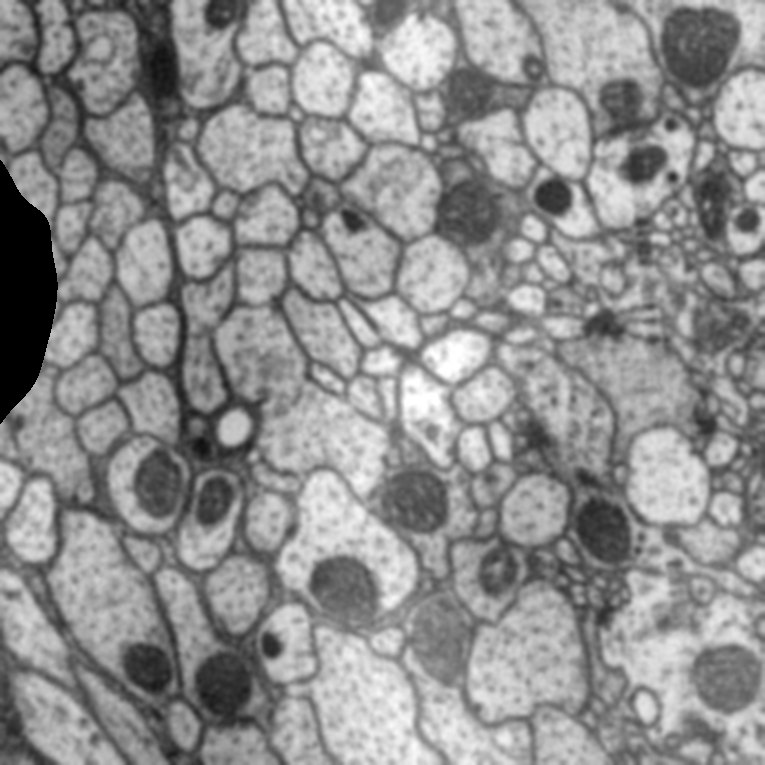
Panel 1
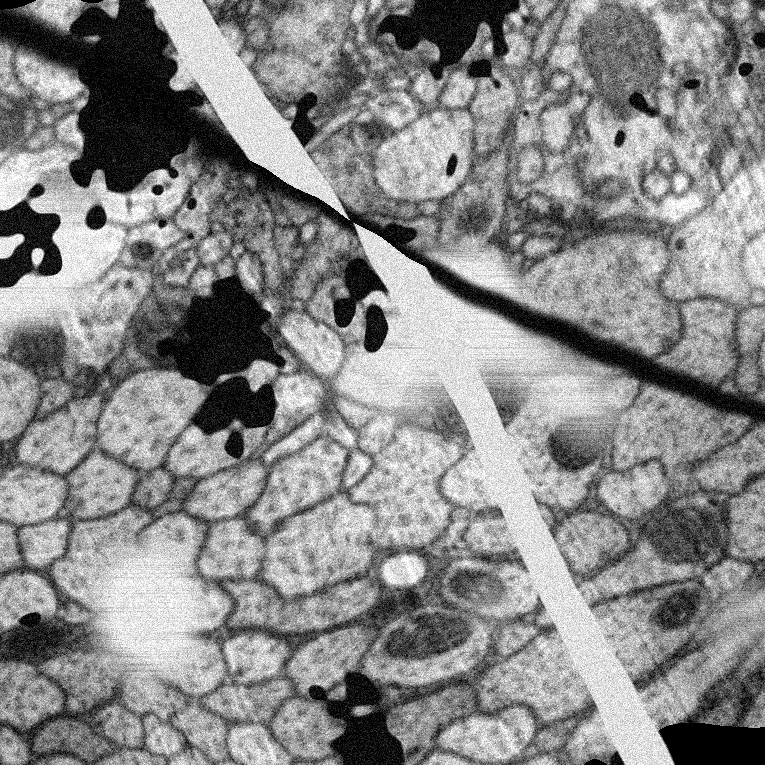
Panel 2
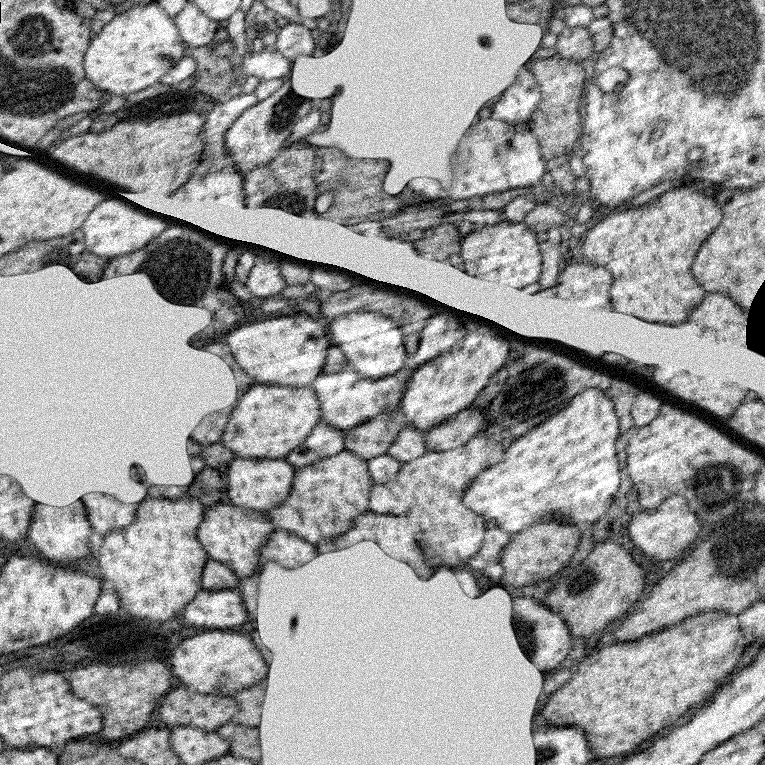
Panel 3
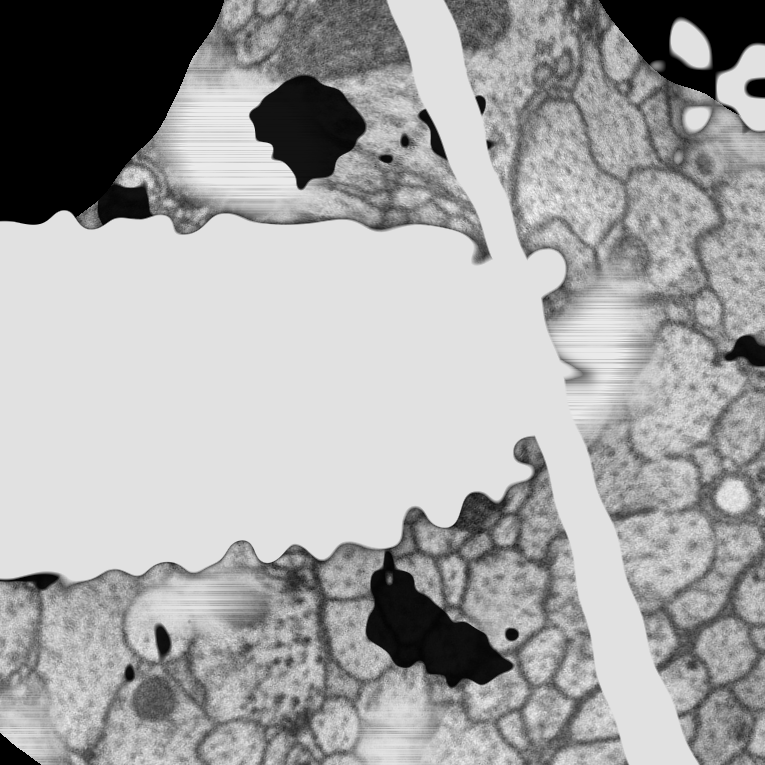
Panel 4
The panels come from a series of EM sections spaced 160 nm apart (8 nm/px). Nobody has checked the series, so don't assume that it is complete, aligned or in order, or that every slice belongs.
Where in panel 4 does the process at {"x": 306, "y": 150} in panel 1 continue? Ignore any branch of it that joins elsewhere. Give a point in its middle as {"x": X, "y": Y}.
{"x": 400, "y": 698}

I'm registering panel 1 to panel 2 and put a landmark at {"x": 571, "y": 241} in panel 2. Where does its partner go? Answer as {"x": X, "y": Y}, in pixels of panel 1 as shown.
{"x": 582, "y": 630}

